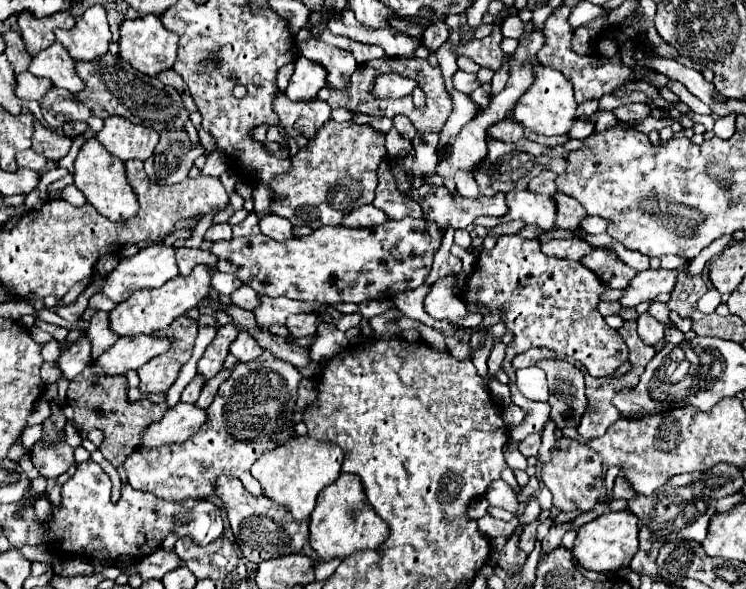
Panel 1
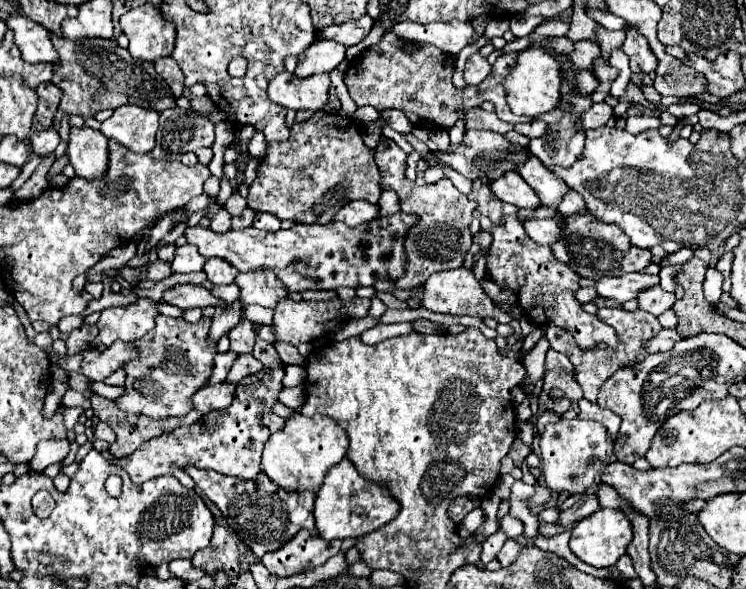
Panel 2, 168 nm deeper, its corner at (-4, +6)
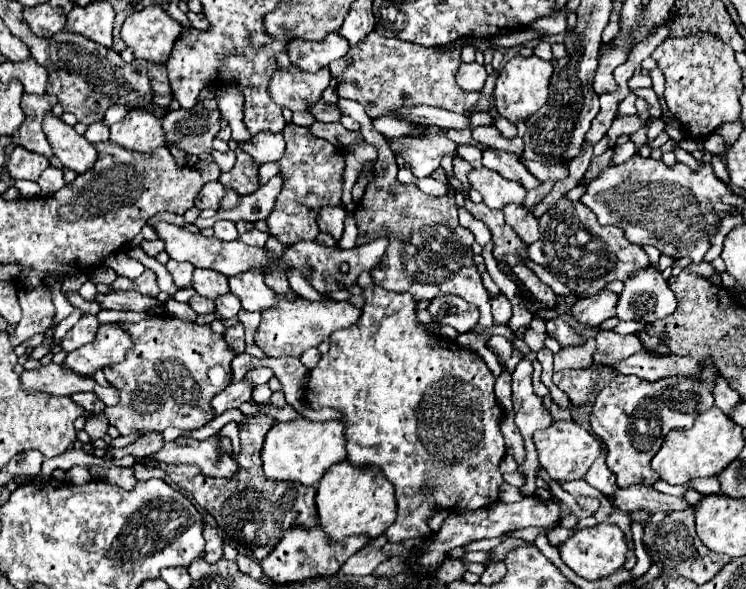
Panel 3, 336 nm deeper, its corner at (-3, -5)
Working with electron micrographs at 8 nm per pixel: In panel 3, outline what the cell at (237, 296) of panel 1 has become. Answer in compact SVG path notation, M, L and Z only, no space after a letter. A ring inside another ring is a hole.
M195 294L189 302L189 306L197 312L197 314L207 314L207 312L215 312L215 302L209 298L203 298L199 294Z

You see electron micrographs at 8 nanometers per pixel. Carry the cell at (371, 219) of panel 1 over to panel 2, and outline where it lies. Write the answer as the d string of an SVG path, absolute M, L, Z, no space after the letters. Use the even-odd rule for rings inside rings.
M350 201L336 213L338 221L344 221L348 227L356 227L362 223L368 223L378 217L376 205L368 205L368 201Z

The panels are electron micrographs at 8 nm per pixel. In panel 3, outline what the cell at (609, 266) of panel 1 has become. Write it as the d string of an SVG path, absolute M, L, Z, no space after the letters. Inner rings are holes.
M561 198L557 208L539 218L541 238L529 246L527 254L533 262L541 264L565 286L575 290L579 296L593 296L603 290L609 282L625 282L641 268L649 268L649 256L641 246L631 244L623 232L615 226L601 226L595 214L581 202L569 202Z

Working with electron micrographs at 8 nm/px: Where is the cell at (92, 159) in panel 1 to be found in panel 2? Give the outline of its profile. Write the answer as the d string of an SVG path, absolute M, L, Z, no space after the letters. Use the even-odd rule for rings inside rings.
M86 125L70 127L68 157L78 177L96 179L108 167L108 139Z

